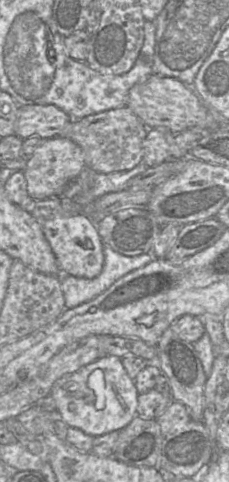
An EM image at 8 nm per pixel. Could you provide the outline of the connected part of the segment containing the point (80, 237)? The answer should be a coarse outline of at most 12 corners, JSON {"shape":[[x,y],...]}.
{"shape":[[74,213],[40,220],[61,274],[104,267],[95,222]]}

